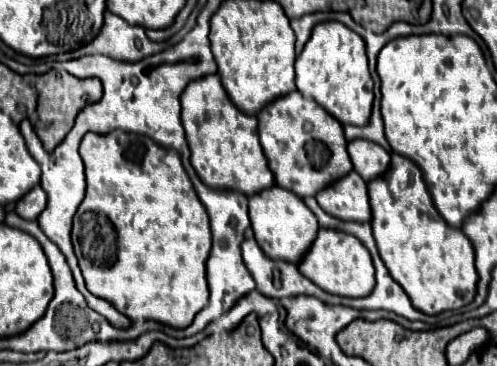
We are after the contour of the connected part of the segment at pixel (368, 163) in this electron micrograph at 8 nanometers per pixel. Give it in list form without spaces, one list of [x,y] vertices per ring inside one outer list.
[[[350,141],[348,153],[354,163],[354,171],[358,171],[358,175],[362,175],[366,183],[368,179],[378,179],[378,175],[382,175],[382,171],[386,171],[386,167],[390,165],[390,155],[372,141]]]

